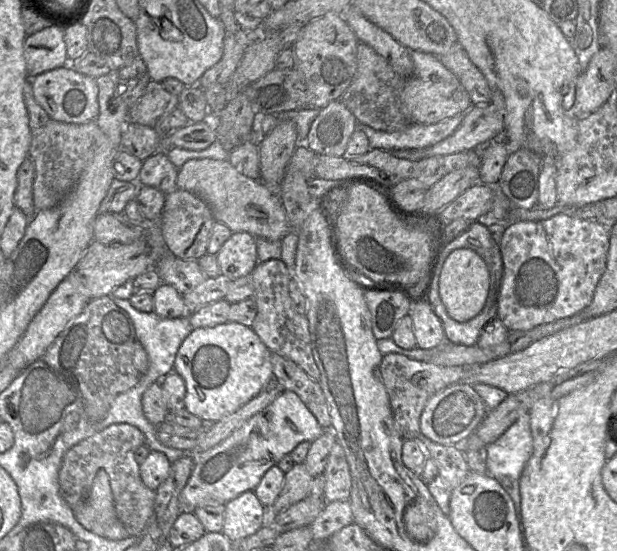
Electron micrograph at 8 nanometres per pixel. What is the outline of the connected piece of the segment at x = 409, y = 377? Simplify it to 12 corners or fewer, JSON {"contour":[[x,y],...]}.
{"contour":[[383,355],[395,427],[418,440],[427,401],[474,378],[482,364],[448,367]]}

